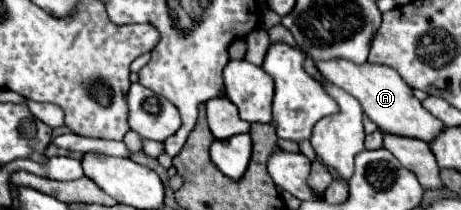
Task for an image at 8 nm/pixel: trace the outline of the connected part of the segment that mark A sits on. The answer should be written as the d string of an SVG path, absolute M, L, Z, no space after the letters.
M326 61L316 65L318 71L336 87L344 89L352 97L356 97L364 109L364 115L370 117L382 133L398 135L398 137L414 137L420 141L430 143L444 131L444 125L440 119L432 117L422 103L414 97L412 89L402 81L402 77L392 69L392 67L382 67L382 65L352 65L350 61Z

